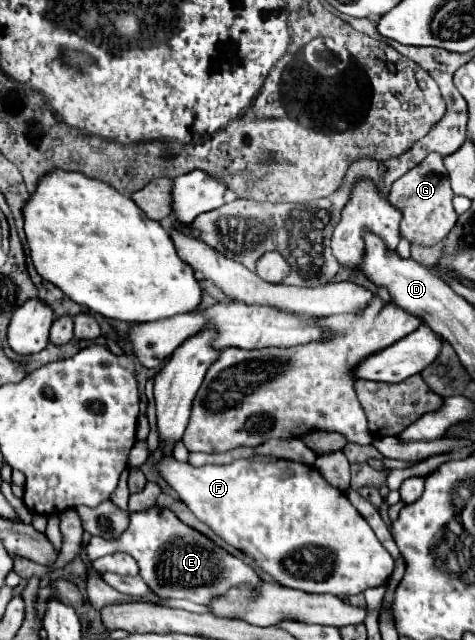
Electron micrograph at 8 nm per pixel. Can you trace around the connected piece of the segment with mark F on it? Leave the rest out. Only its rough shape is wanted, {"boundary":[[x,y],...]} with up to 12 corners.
{"boundary":[[314,467],[158,469],[288,589],[348,599],[392,555]]}

